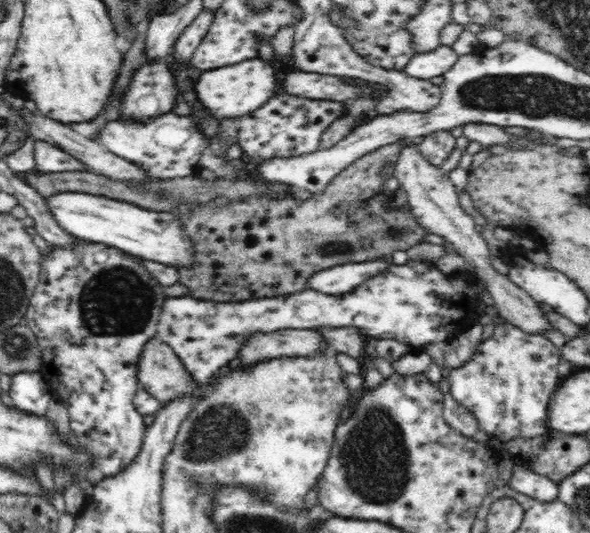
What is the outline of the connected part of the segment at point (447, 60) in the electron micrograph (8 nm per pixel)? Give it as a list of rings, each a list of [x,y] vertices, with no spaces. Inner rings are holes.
[[[440,45],[429,53],[416,54],[401,71],[416,79],[429,80],[438,75],[443,76],[458,59],[451,46]]]

